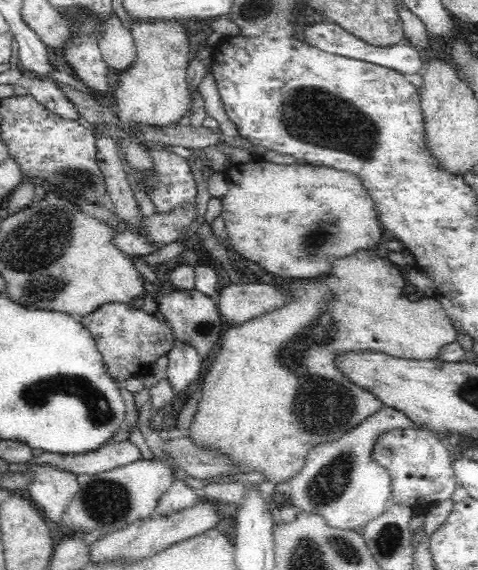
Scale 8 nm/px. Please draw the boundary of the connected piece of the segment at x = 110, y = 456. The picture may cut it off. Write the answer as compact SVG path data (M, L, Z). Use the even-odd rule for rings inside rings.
M130 440L108 441L98 448L79 453L54 453L40 447L34 450L34 461L57 464L76 474L95 475L118 467L123 467L142 458L138 444Z

